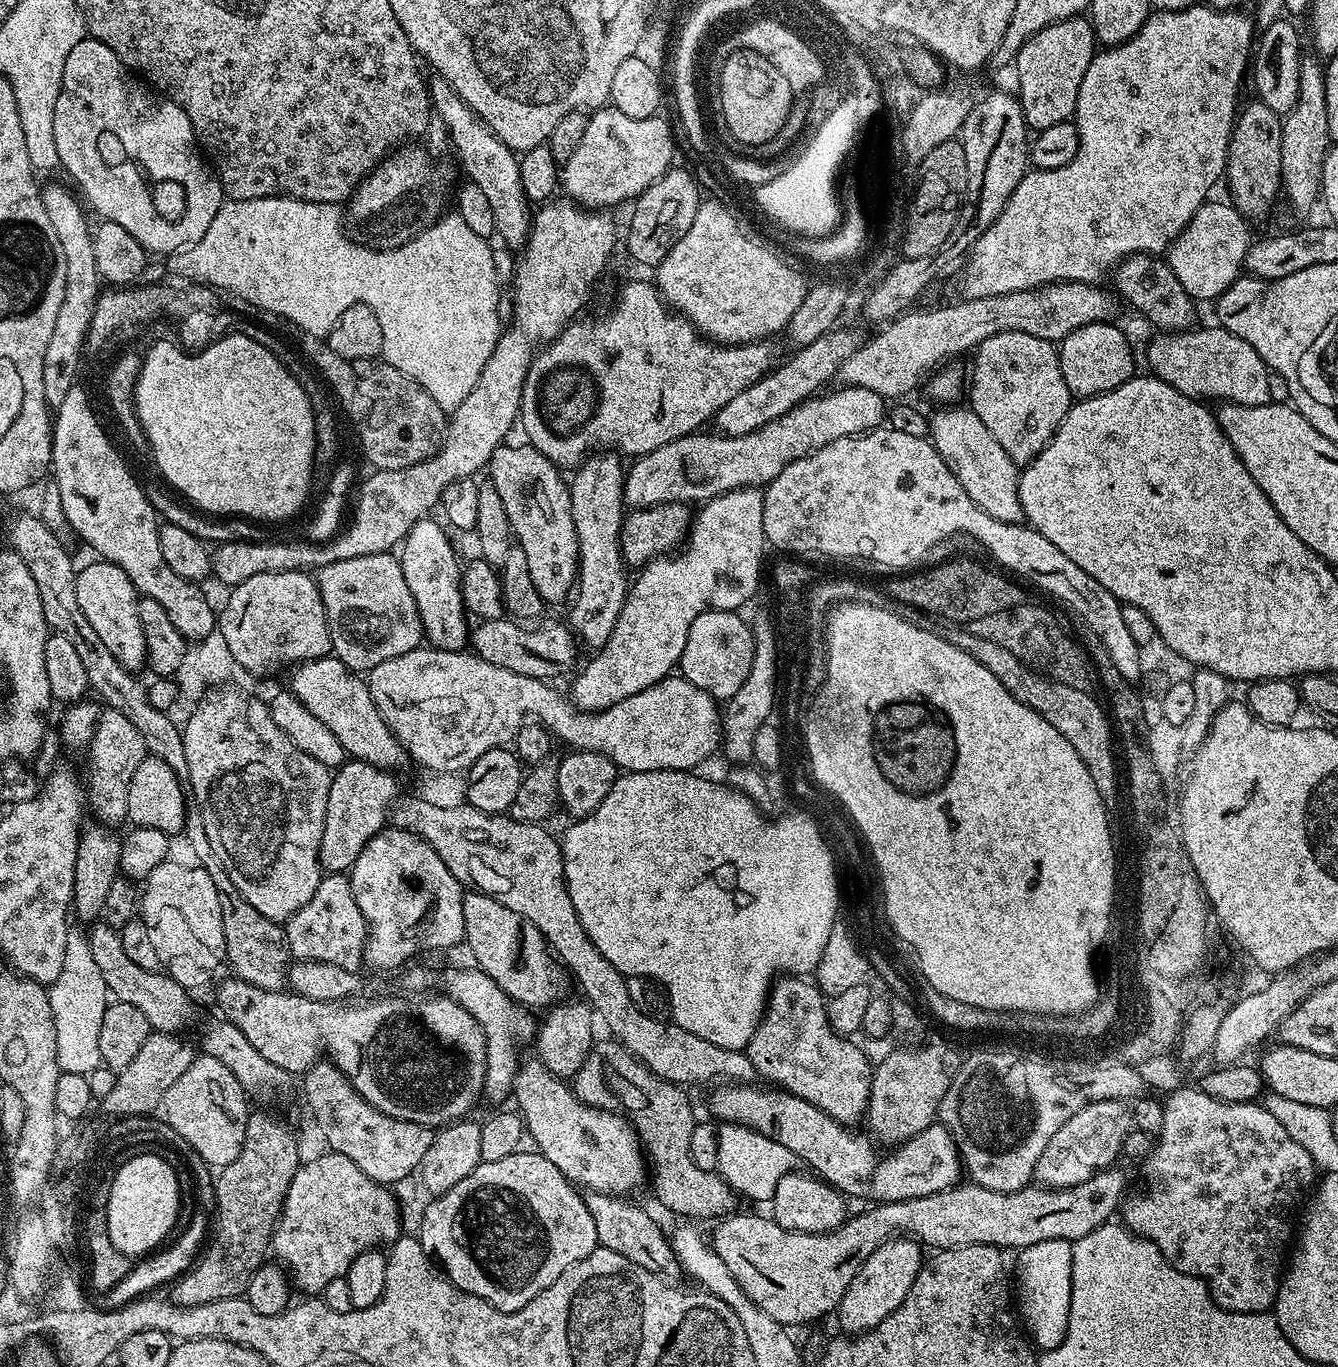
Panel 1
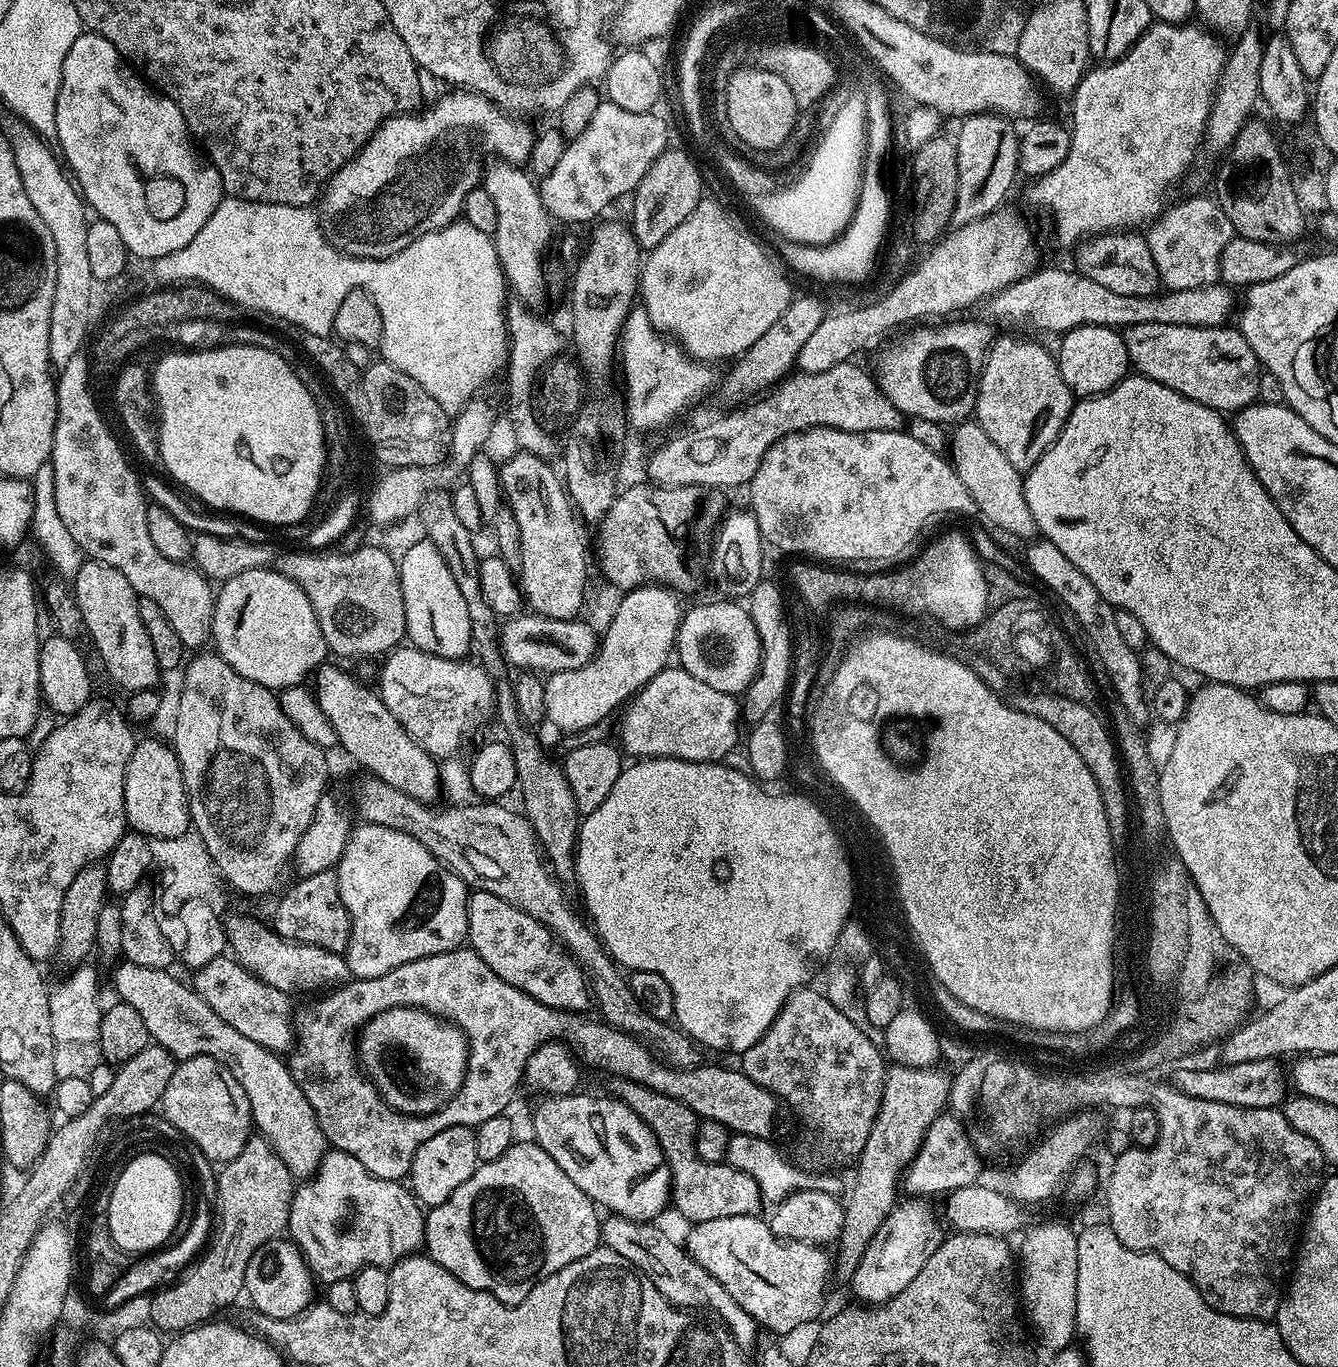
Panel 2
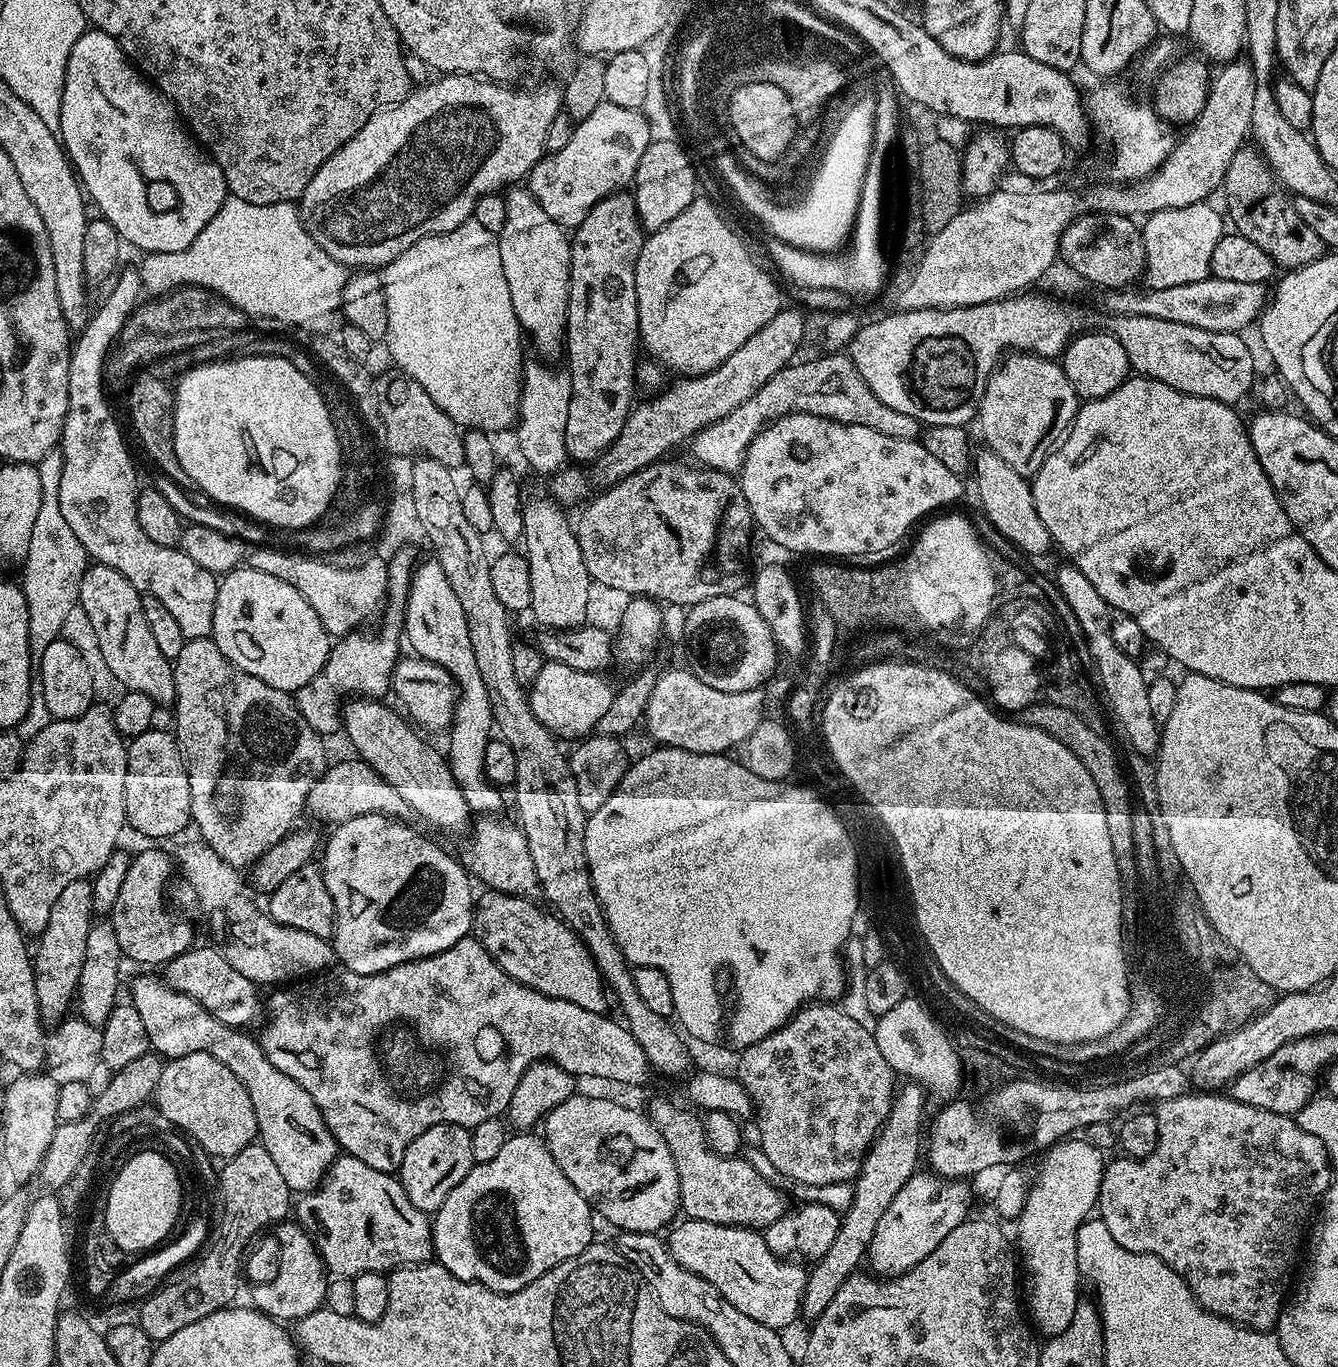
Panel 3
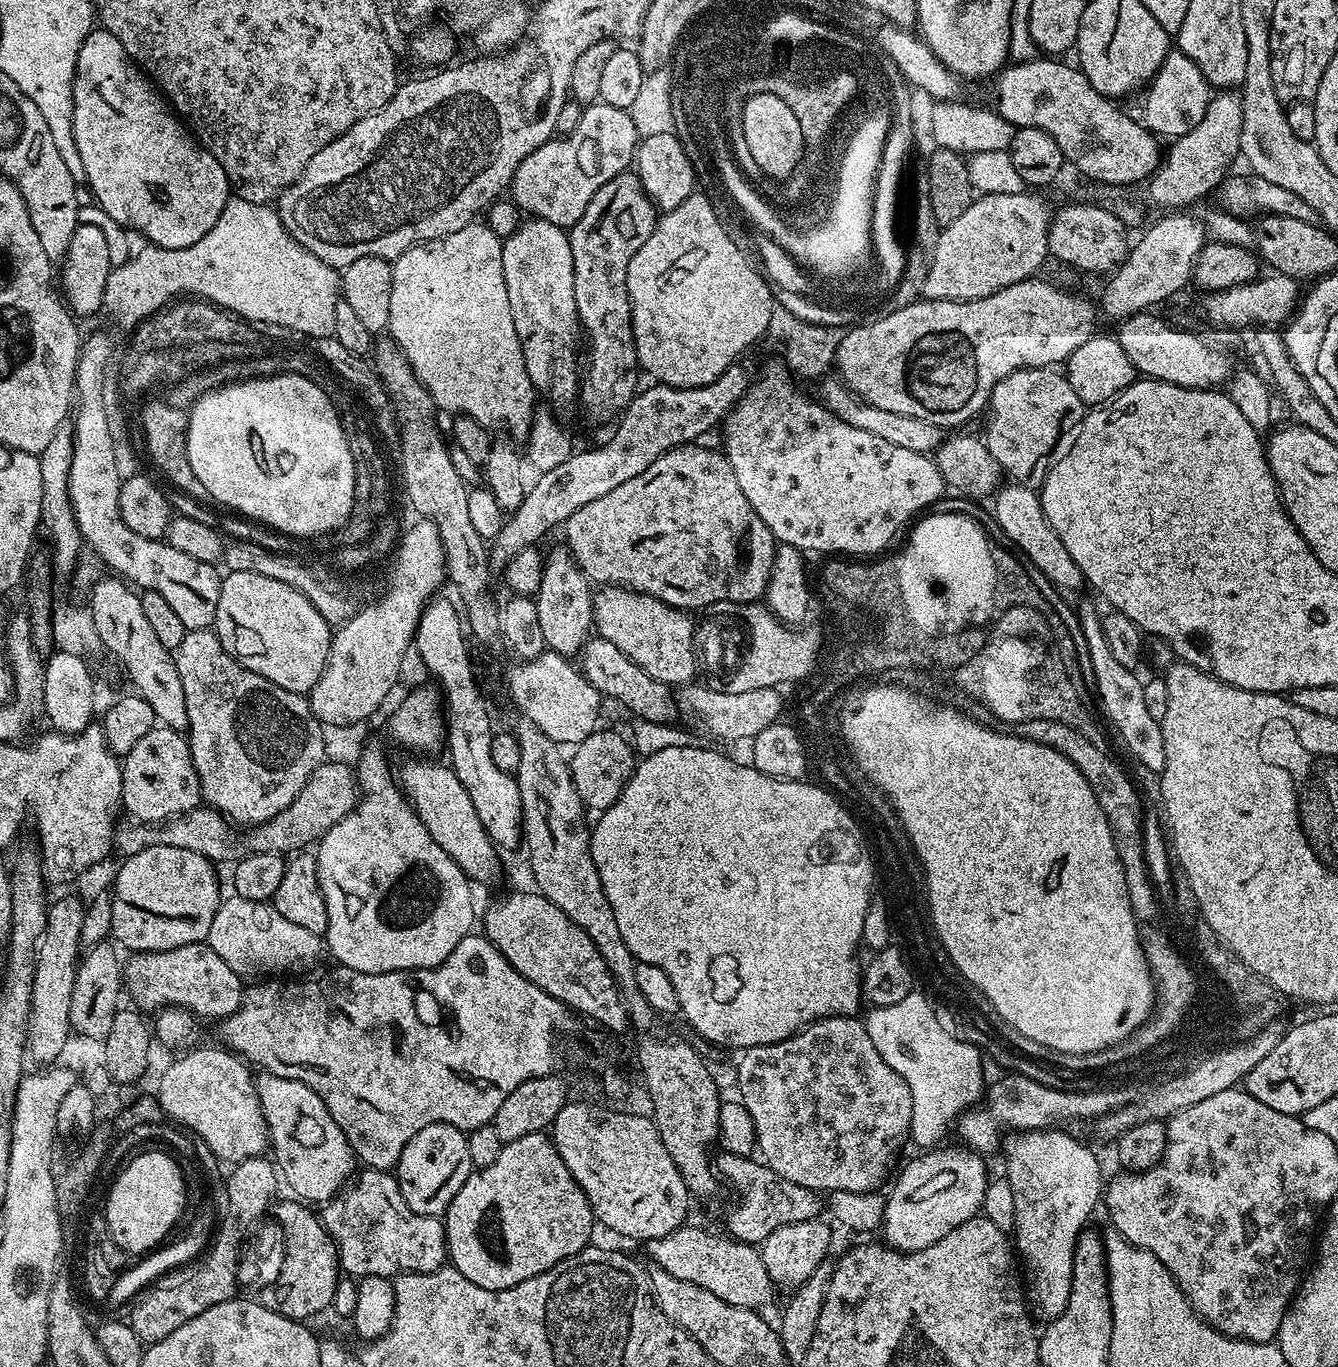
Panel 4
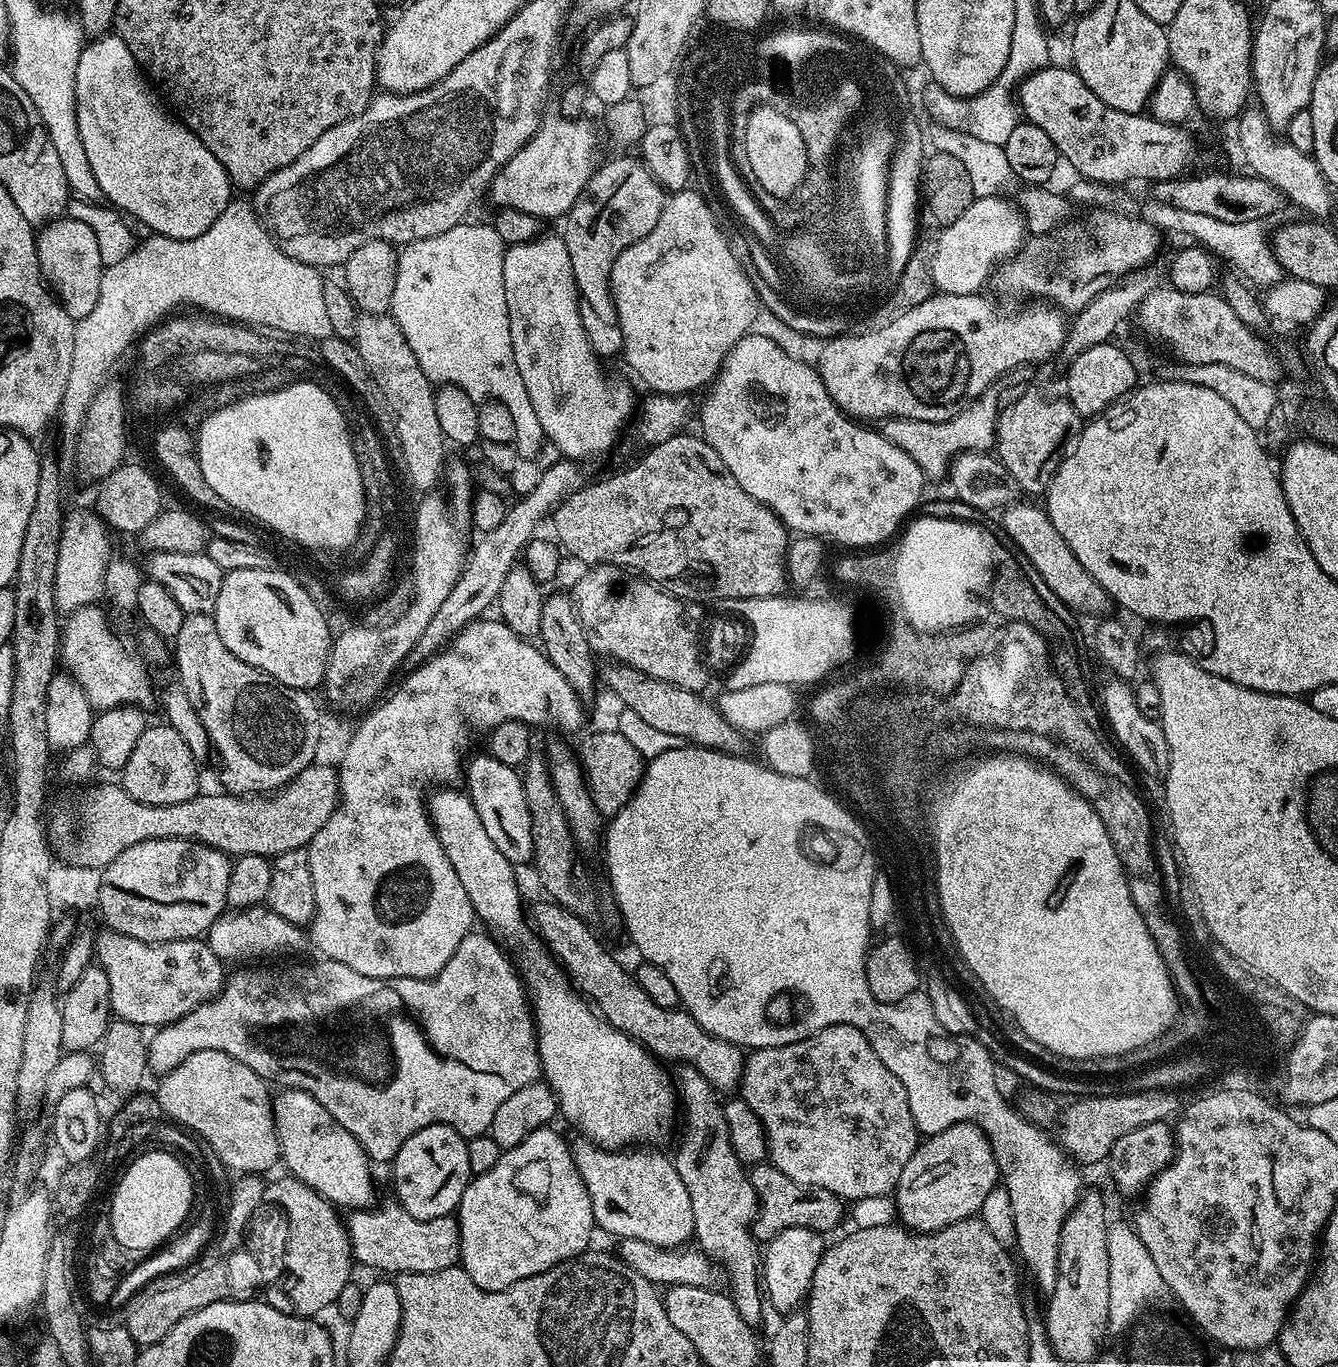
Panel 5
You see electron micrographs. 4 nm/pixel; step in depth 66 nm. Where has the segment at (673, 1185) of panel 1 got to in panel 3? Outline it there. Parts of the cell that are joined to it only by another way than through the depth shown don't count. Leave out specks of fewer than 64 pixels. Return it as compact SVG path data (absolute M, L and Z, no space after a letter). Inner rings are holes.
M668 1100L650 1101L648 1108L646 1107L646 1115L652 1121L652 1125L660 1131L662 1138L666 1138L666 1146L670 1146L670 1154L678 1170L680 1206L687 1219L763 1230L778 1222L778 1218L782 1218L790 1211L790 1203L788 1204L787 1198L784 1197L783 1190L775 1188L769 1177L758 1174L758 1170L754 1170L754 1166L743 1155L719 1156L708 1151L708 1143L704 1137L704 1121L699 1115L694 1116Z

